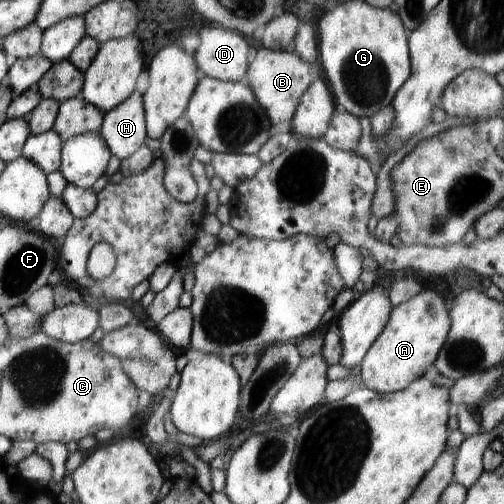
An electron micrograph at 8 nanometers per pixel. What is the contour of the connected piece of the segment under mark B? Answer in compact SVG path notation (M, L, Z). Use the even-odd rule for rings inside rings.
M260 48L248 68L247 86L252 90L259 104L263 106L271 121L272 128L280 126L284 122L290 122L299 108L300 96L306 94L311 86L312 66L308 60L304 60L298 52L288 50L268 50Z

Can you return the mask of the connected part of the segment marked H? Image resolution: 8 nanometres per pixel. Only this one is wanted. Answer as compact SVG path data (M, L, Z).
M134 92L126 102L107 113L100 133L118 158L128 160L134 156L149 137L145 94Z

